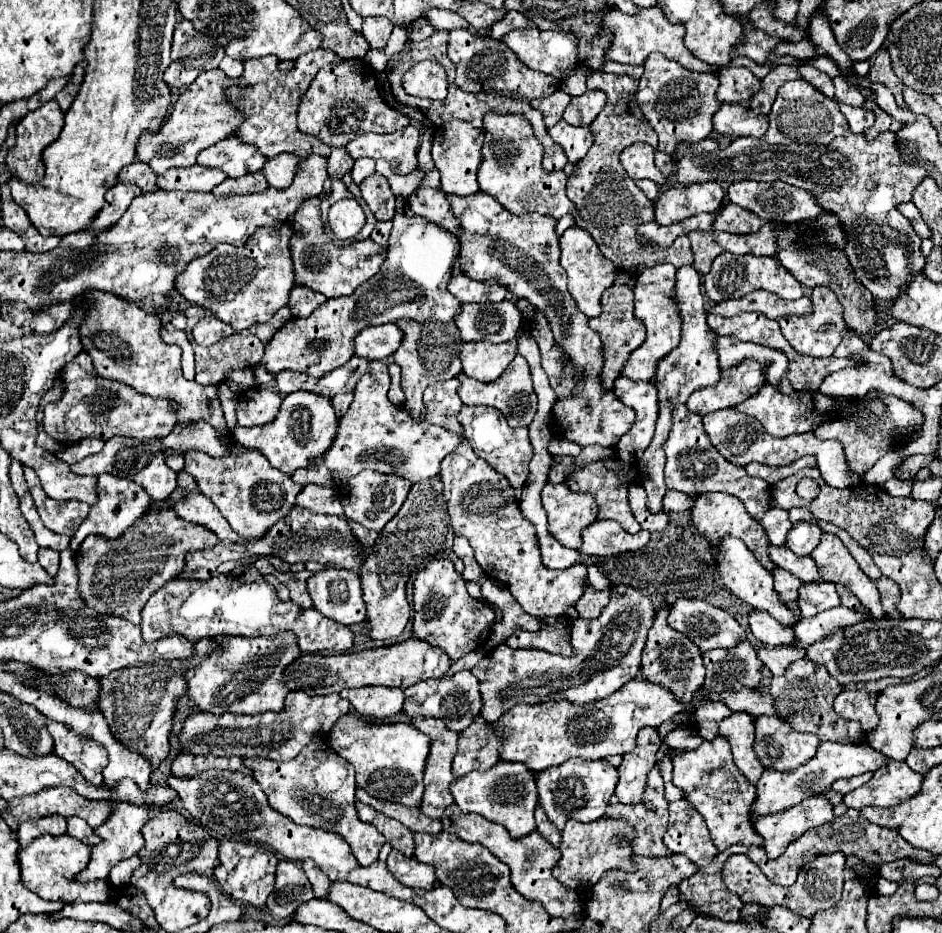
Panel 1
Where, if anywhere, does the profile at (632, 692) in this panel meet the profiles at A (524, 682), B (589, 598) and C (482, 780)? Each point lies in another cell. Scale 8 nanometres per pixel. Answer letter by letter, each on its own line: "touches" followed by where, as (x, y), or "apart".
A: touches (564, 699)
B: apart
C: touches (520, 763)

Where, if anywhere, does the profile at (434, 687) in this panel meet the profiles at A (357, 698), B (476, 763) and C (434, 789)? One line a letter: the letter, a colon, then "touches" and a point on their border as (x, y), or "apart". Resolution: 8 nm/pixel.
A: touches (403, 701)
B: touches (469, 725)
C: touches (438, 719)

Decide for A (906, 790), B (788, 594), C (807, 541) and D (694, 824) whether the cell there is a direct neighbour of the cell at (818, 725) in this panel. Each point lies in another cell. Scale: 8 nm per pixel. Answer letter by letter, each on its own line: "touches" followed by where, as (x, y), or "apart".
A: apart
B: apart
C: apart
D: apart

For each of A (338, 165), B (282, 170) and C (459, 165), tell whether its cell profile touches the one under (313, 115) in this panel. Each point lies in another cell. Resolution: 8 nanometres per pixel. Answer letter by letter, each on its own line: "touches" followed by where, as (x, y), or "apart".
A: touches (337, 147)
B: apart
C: apart

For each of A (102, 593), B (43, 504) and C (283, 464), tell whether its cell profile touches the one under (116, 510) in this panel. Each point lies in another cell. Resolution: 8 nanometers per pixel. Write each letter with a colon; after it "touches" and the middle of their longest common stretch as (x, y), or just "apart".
A: touches (106, 538)
B: touches (82, 521)
C: apart

